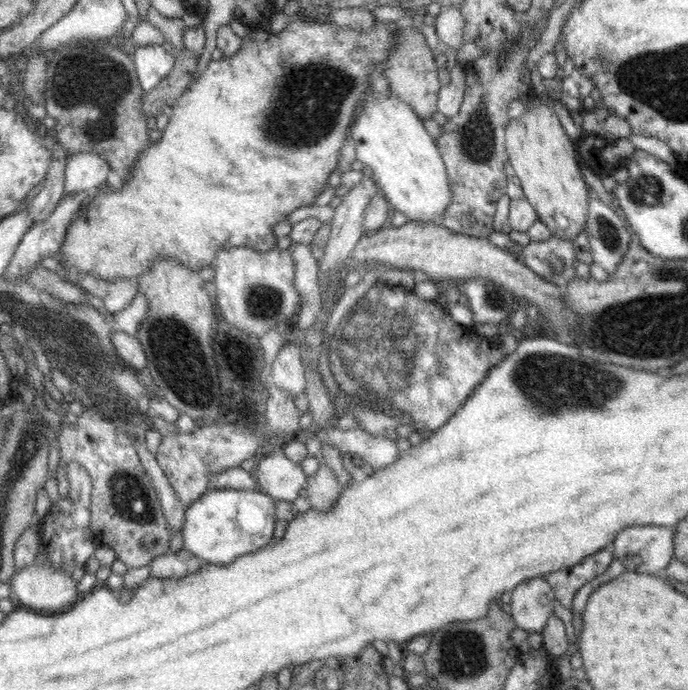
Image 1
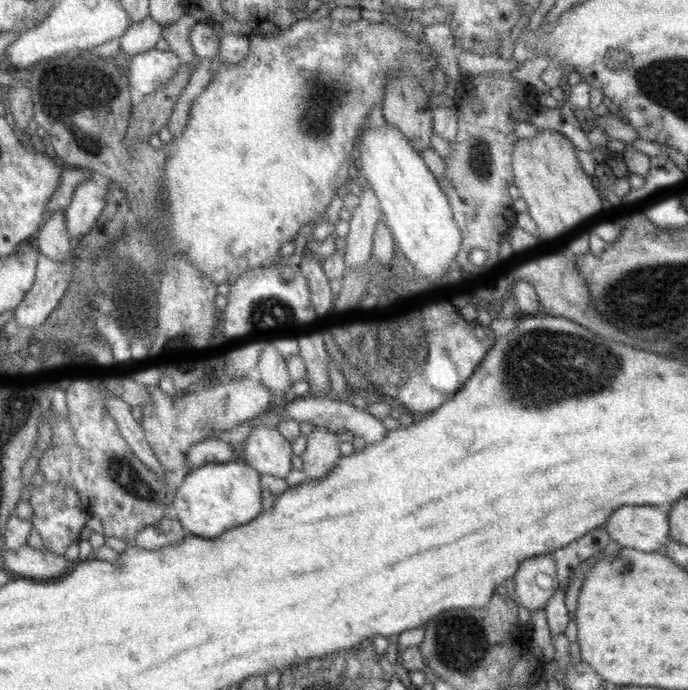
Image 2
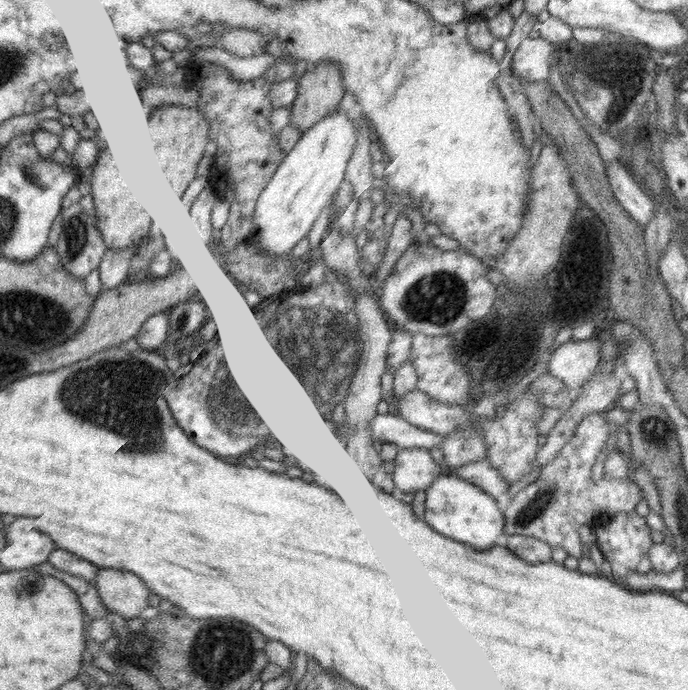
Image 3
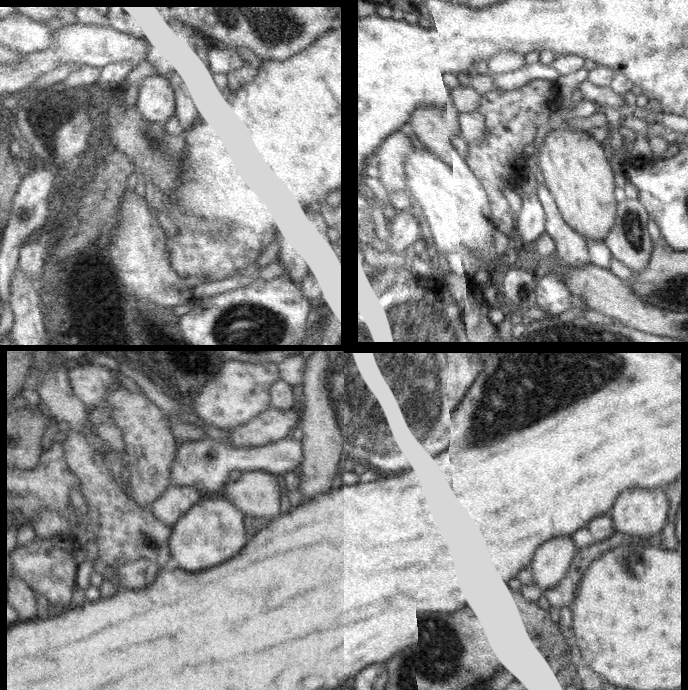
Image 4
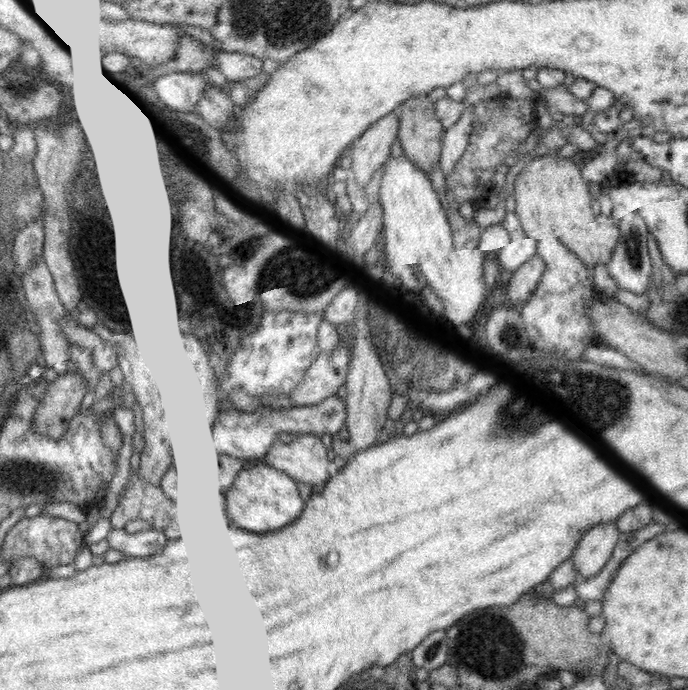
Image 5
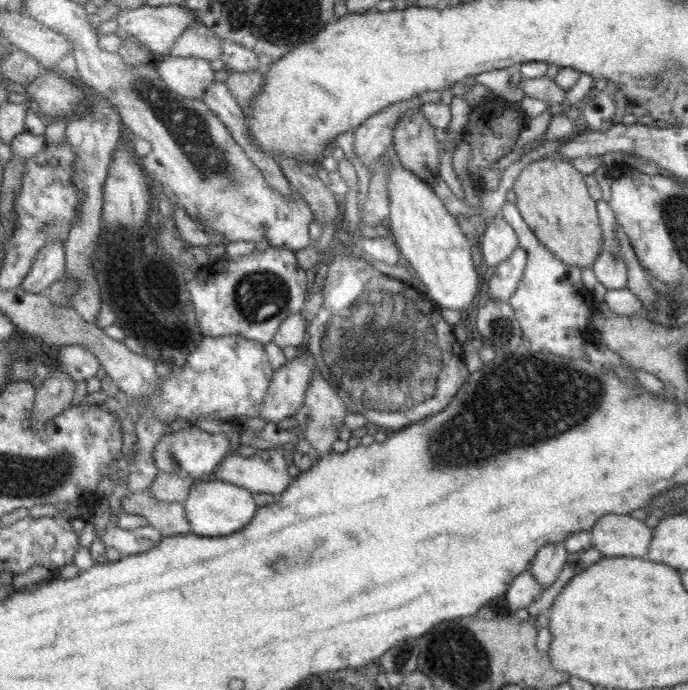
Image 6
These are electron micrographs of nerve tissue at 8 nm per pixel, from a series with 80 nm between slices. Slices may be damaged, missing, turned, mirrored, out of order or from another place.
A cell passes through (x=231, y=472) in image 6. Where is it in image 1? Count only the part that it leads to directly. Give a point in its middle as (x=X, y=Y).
(x=281, y=479)

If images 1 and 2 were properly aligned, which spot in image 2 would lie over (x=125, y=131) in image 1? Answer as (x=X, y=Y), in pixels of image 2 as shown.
(x=126, y=142)

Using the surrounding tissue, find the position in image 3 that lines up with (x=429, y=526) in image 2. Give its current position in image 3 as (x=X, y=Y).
(x=238, y=546)

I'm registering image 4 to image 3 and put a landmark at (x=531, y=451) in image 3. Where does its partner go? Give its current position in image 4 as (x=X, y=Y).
(x=137, y=470)

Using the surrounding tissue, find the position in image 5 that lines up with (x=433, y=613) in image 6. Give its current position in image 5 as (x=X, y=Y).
(x=461, y=605)

